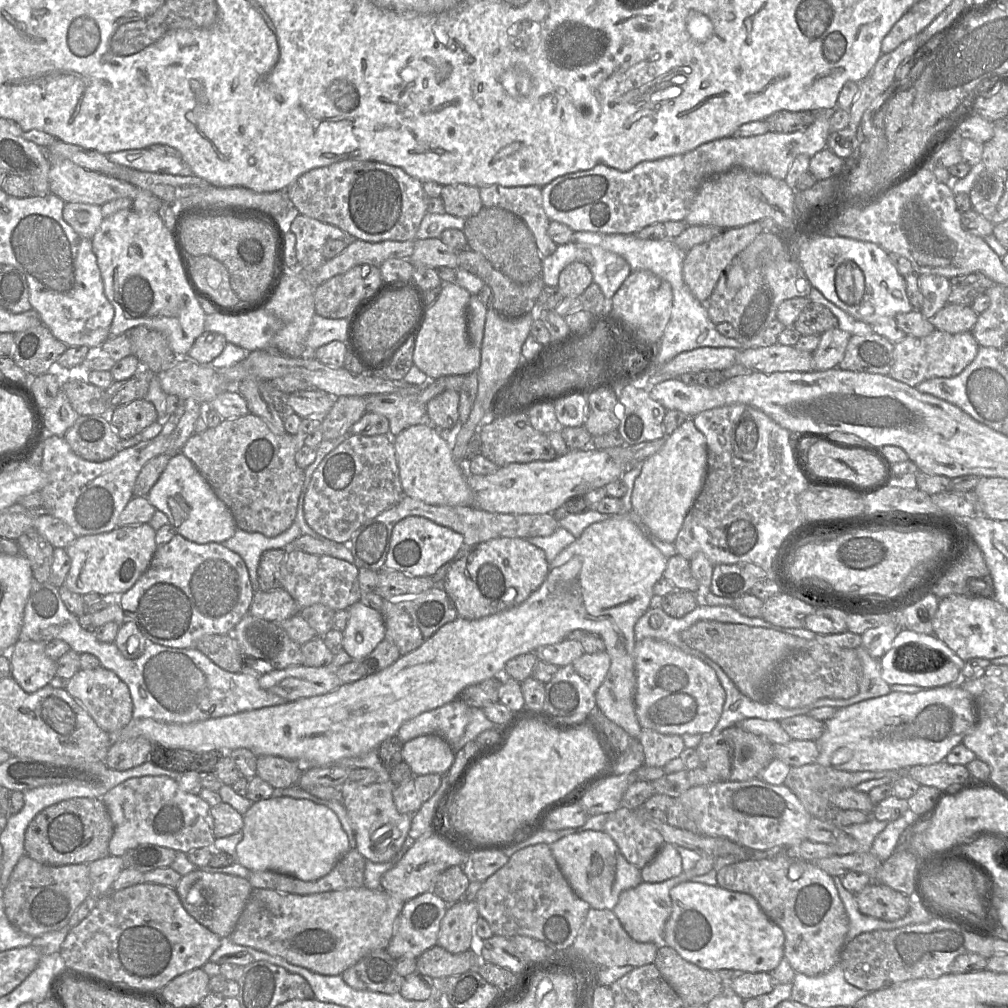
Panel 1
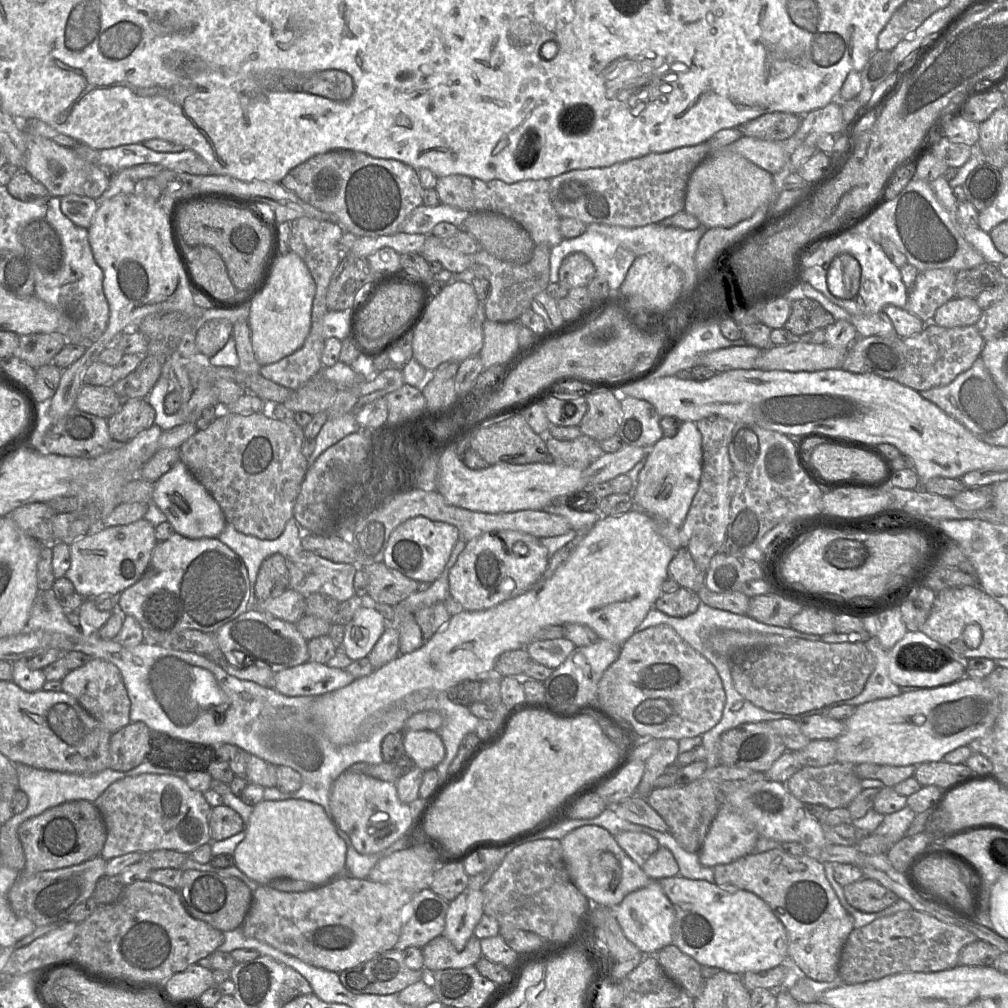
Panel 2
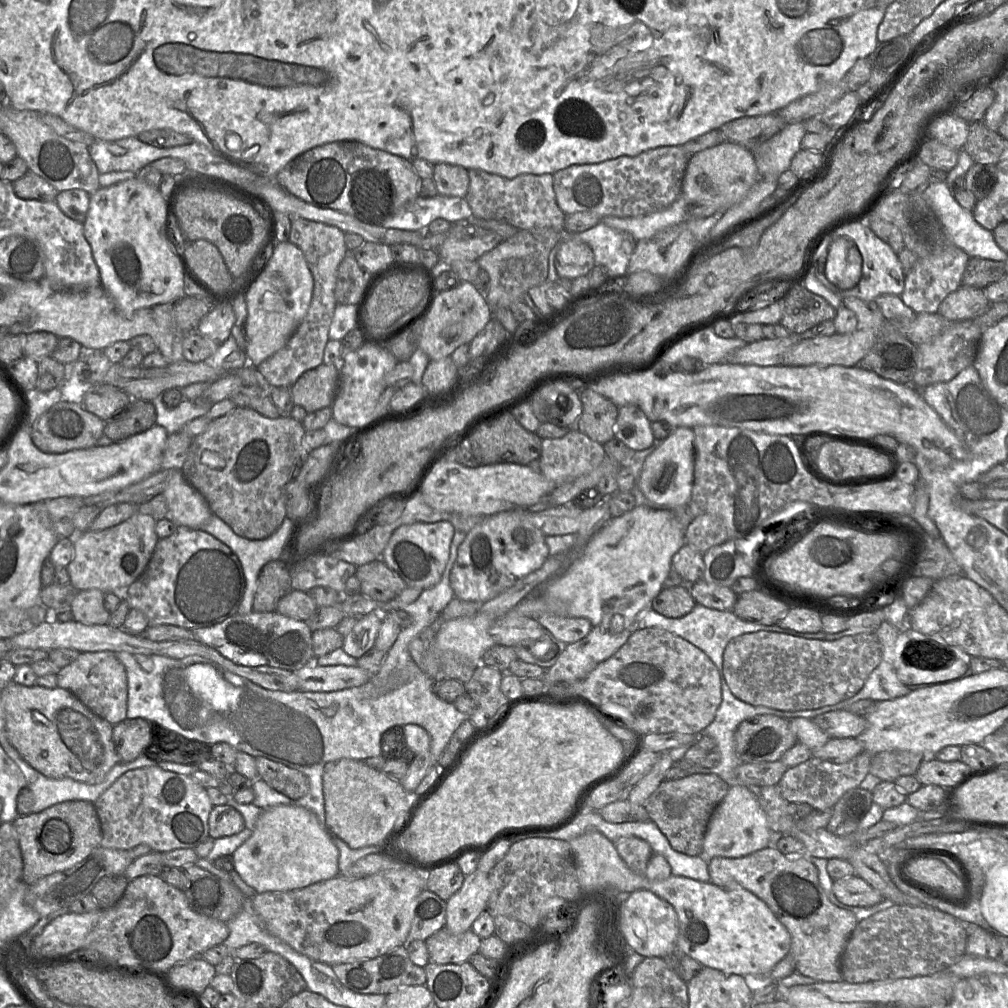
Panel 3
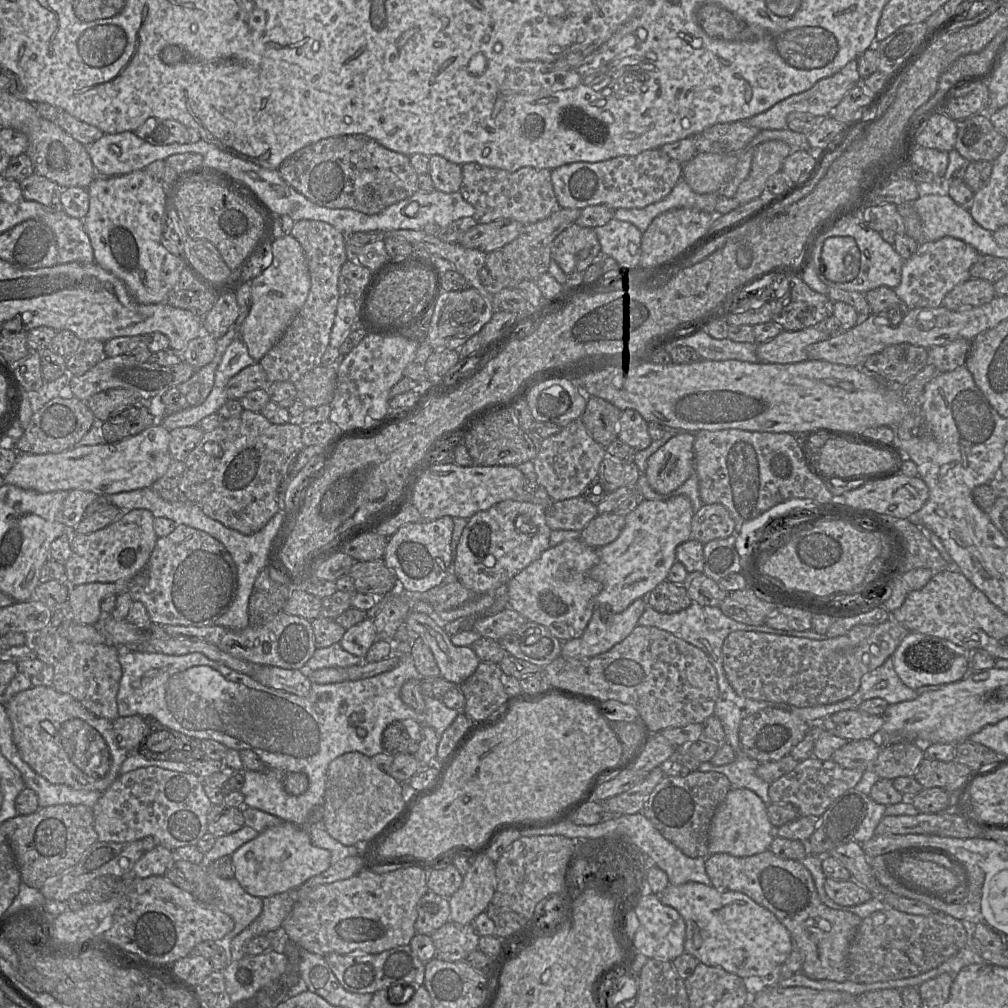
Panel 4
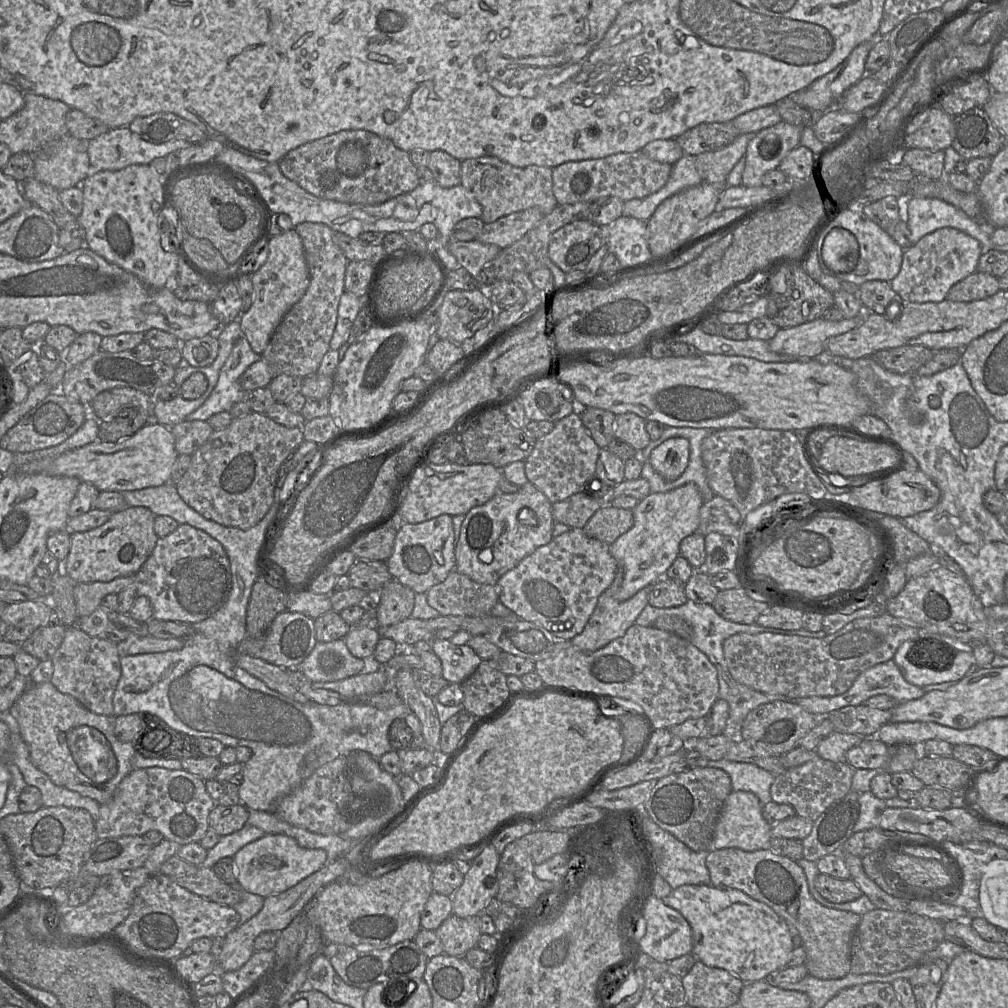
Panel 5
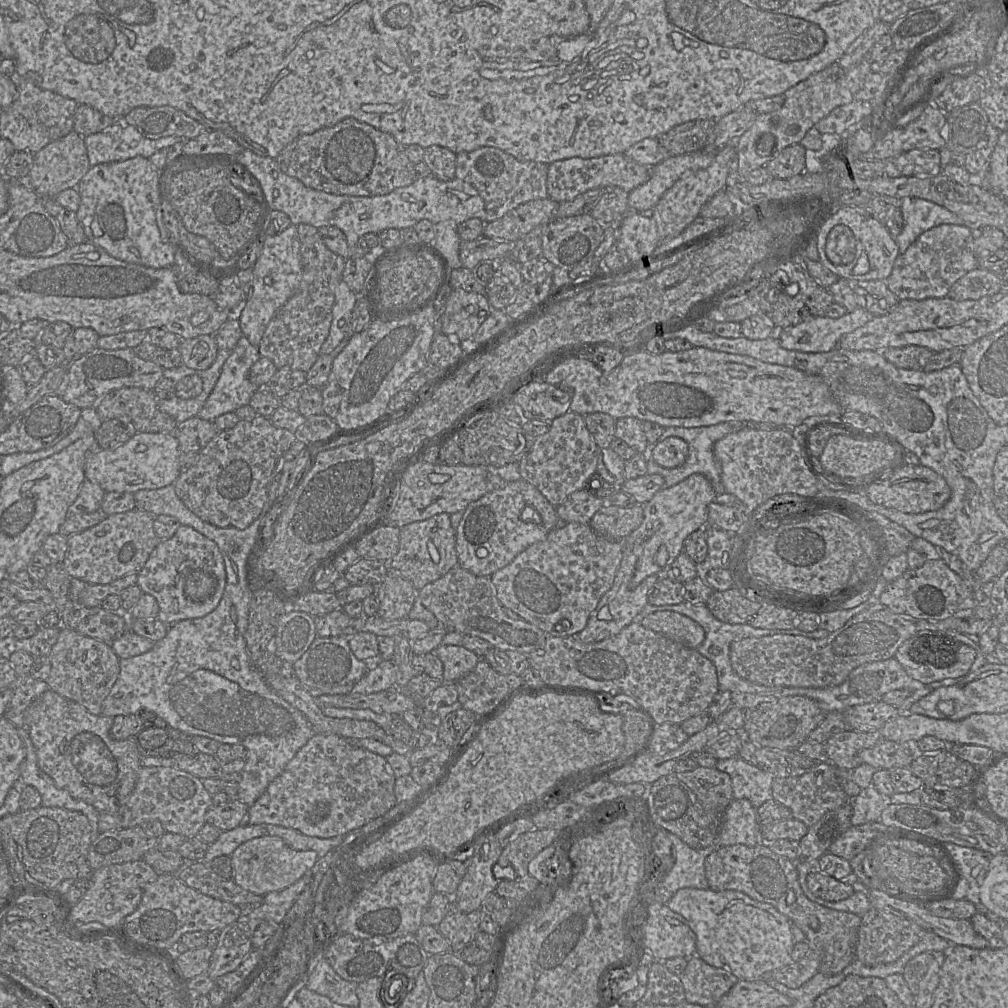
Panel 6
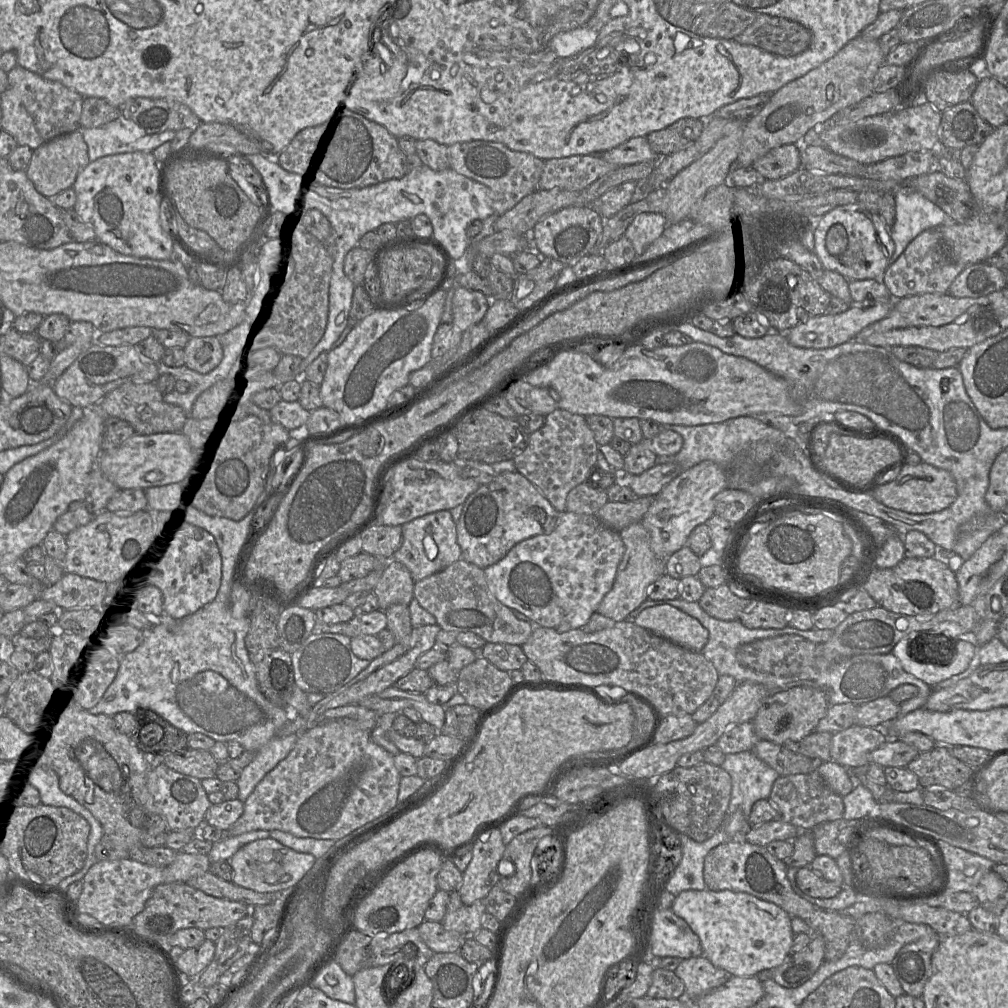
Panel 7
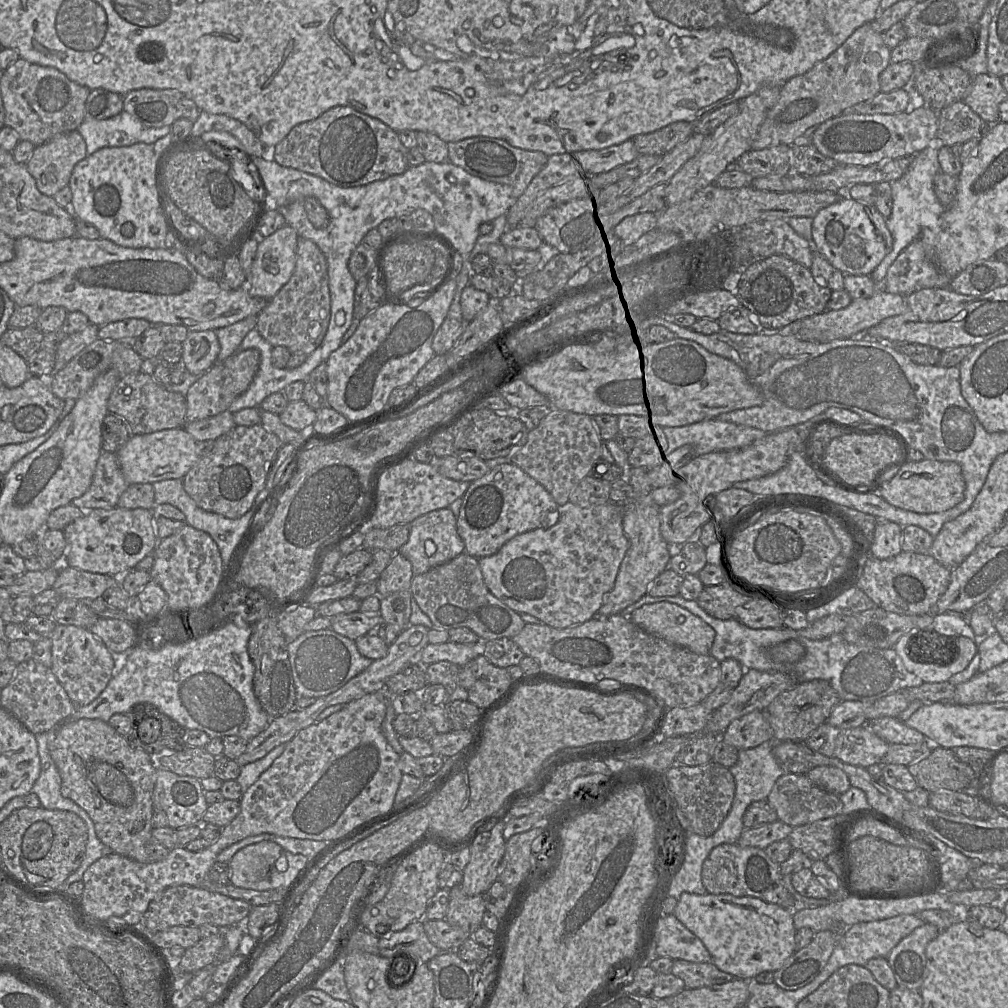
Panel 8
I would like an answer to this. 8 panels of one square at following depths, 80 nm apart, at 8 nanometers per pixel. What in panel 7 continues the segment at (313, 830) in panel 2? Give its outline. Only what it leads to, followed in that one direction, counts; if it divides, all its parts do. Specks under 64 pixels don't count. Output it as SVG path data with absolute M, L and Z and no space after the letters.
M271 837L249 842L231 857L232 882L257 892L278 892L301 884L305 874L313 867L316 858L309 853L297 852Z

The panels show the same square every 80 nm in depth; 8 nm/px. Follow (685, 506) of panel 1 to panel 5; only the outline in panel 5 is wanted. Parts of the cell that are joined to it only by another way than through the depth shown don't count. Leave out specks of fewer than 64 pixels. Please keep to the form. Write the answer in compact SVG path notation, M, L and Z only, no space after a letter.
M683 437L669 438L649 457L652 468L667 481L678 479L688 467L689 459L690 443Z

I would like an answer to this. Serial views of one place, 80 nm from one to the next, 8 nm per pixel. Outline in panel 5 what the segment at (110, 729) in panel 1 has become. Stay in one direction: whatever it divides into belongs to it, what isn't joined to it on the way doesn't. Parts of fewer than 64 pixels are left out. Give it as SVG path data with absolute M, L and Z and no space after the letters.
M68 626L62 644L52 657L54 671L50 682L61 693L74 697L88 710L100 715L113 715L113 695L121 676L120 658L117 643L90 636L77 626Z

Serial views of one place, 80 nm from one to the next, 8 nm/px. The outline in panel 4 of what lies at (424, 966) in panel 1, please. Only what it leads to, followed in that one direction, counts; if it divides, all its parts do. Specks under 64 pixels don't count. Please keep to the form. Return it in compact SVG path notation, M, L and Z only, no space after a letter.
M448 921L431 933L436 955L444 961L465 960L474 950L478 949L480 935L473 924L459 924Z

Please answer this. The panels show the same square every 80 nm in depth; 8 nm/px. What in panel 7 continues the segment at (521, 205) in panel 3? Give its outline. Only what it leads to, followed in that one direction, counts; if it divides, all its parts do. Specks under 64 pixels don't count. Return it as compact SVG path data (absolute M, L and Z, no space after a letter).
M485 140L459 142L448 148L450 168L488 187L495 215L501 216L508 212L538 189L545 161L530 153L512 150L500 142Z

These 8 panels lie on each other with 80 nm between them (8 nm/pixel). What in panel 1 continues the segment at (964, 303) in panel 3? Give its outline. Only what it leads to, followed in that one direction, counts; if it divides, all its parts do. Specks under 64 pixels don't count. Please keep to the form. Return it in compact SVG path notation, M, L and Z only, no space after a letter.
M947 303L930 321L937 330L957 334L971 331L978 317L971 306Z

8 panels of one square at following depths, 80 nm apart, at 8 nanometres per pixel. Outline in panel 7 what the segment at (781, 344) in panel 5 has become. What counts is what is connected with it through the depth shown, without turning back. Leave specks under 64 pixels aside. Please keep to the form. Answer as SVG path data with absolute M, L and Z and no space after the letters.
M876 303L872 306L862 307L851 304L849 309L839 314L823 314L810 317L806 322L800 322L791 328L787 336L790 344L806 349L832 348L854 339L865 327L885 318L892 310L893 303Z

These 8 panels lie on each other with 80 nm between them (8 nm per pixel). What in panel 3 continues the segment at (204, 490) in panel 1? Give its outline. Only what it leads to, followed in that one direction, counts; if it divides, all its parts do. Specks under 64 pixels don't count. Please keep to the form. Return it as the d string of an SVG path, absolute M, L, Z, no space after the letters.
M182 470L174 472L162 495L168 508L166 519L176 526L199 530L212 515L207 501L186 481Z

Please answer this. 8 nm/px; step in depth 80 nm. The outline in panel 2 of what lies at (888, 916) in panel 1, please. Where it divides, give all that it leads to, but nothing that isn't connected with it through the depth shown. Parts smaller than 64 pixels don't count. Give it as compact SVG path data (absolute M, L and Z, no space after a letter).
M865 877L842 887L848 903L866 913L881 911L899 899L891 890Z

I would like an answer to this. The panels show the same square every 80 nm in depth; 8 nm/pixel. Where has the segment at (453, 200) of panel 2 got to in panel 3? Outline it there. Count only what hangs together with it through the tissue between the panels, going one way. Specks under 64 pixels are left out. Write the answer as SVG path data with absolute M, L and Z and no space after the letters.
M437 163L434 164L433 169L433 178L440 195L465 198L470 184L466 168L454 164Z

